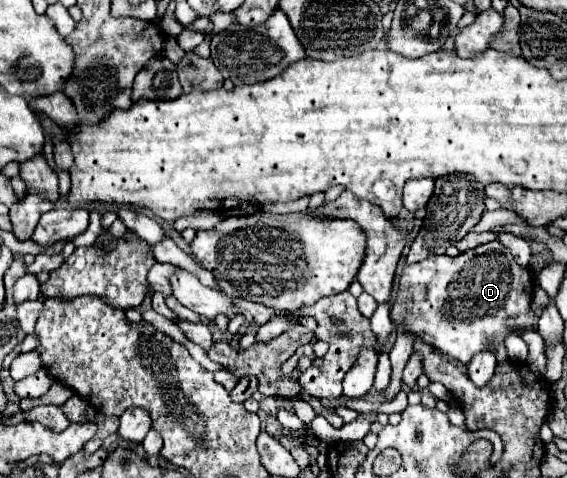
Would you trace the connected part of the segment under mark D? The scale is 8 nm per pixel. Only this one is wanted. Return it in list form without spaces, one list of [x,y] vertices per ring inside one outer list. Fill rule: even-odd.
[[[489,241],[475,249],[463,251],[457,257],[431,255],[419,263],[407,263],[399,279],[397,299],[391,307],[391,321],[407,327],[415,337],[427,341],[427,345],[435,347],[443,355],[467,365],[477,353],[493,351],[493,347],[503,343],[509,333],[531,329],[535,325],[535,313],[531,311],[533,287],[533,273],[527,267],[517,265],[511,251],[499,241]],[[407,309],[411,311],[409,317],[405,317]],[[509,319],[513,319],[513,327],[507,327]]]

